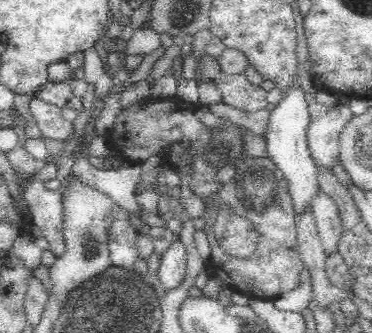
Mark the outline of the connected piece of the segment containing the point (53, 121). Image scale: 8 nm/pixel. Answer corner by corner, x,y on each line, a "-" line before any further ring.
36,96
30,101
29,107
38,128
40,128
41,140
50,139
50,141
64,143
72,135
74,125
63,118
60,107
46,104

